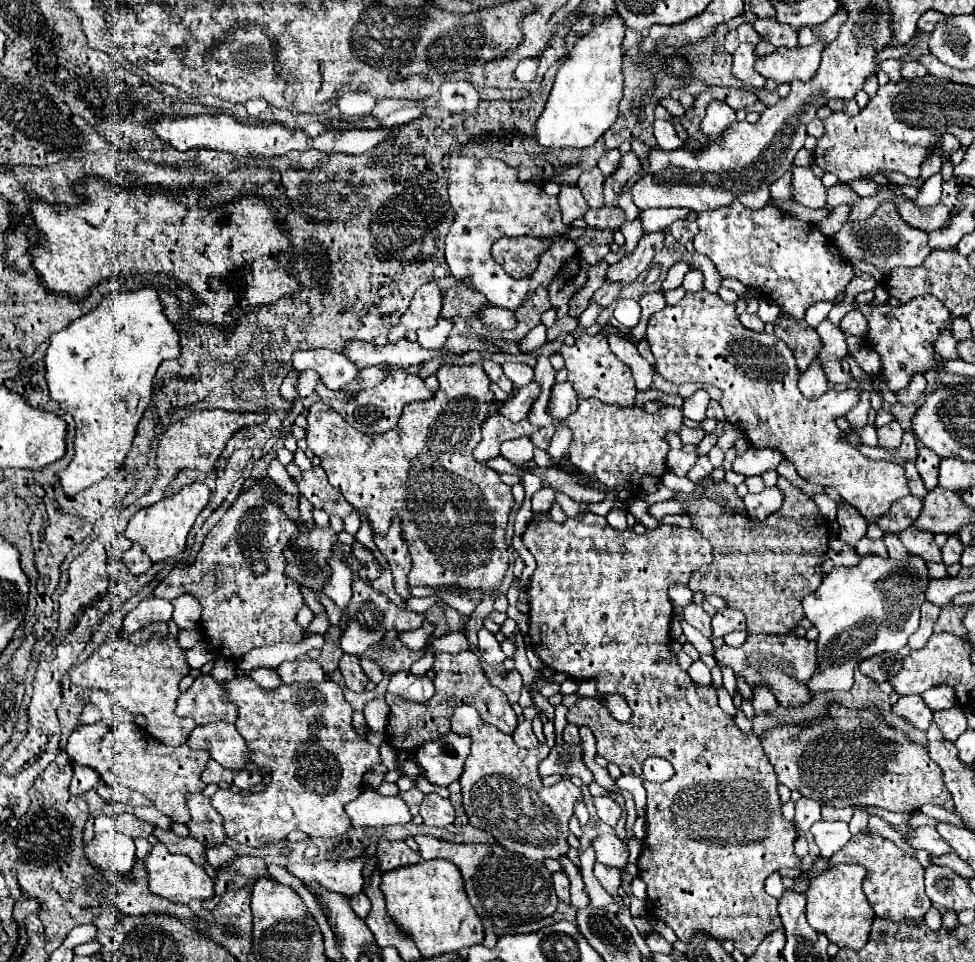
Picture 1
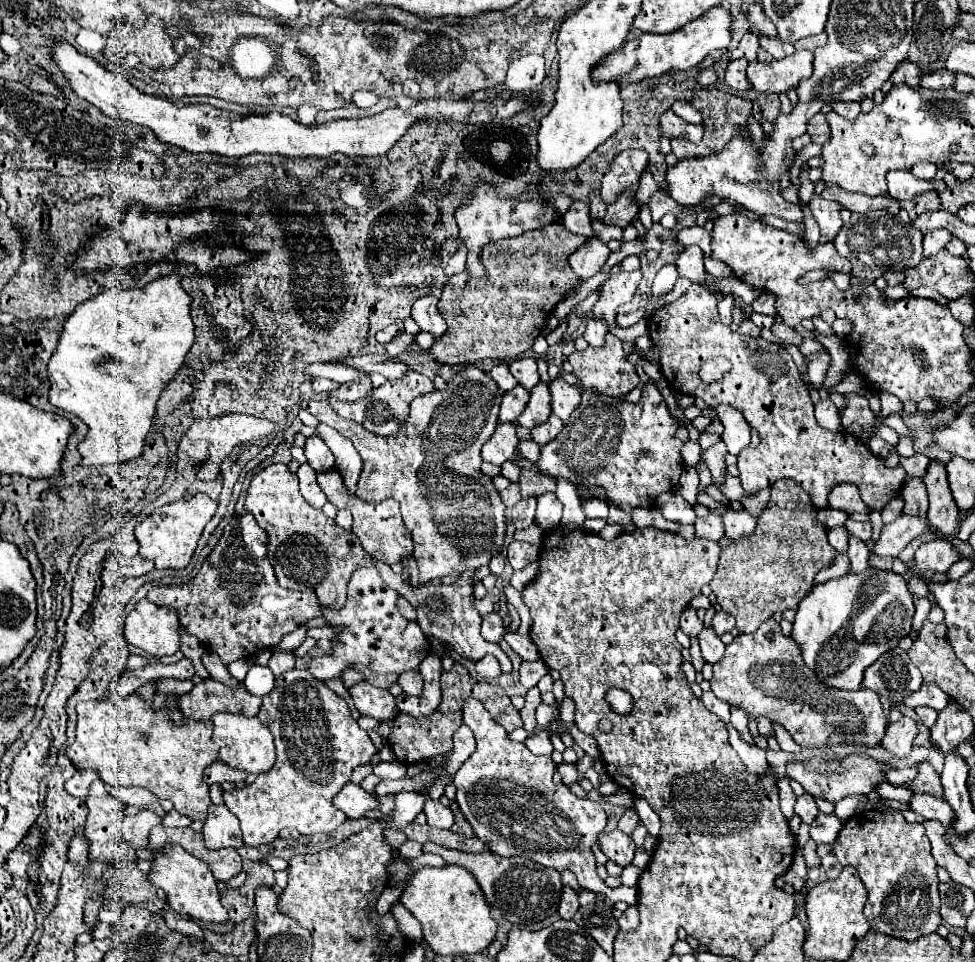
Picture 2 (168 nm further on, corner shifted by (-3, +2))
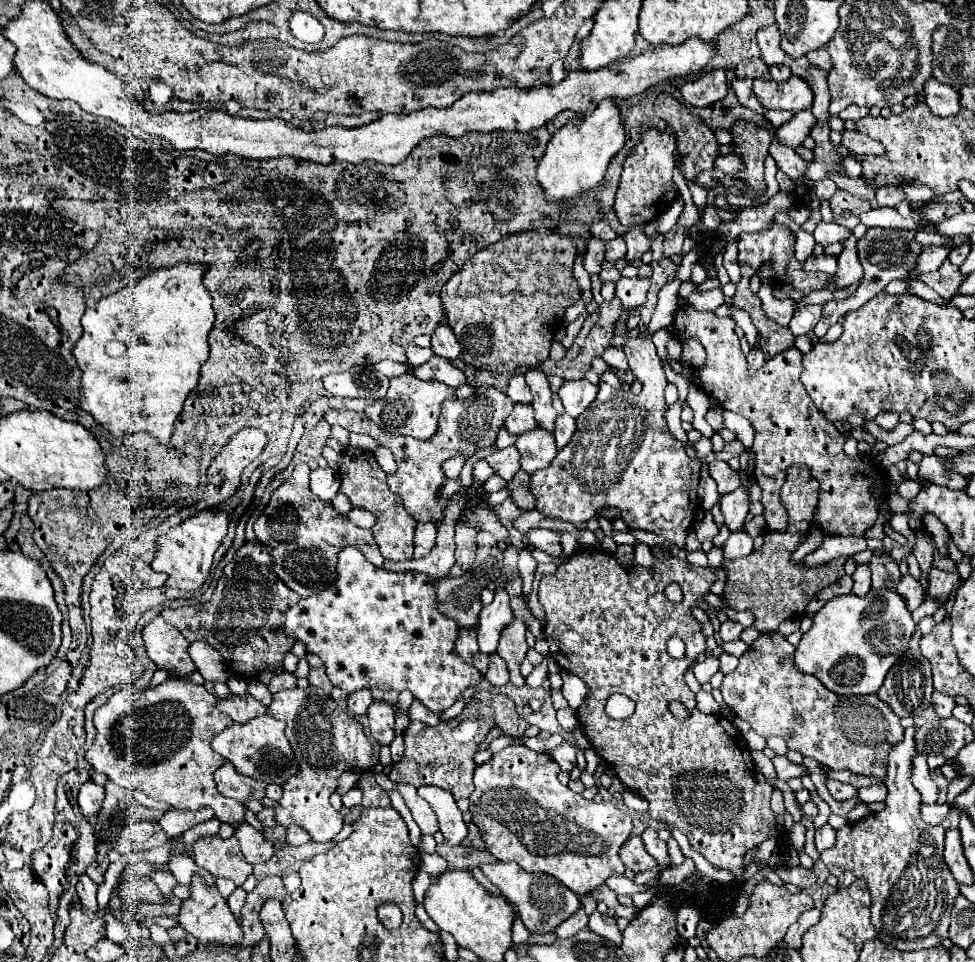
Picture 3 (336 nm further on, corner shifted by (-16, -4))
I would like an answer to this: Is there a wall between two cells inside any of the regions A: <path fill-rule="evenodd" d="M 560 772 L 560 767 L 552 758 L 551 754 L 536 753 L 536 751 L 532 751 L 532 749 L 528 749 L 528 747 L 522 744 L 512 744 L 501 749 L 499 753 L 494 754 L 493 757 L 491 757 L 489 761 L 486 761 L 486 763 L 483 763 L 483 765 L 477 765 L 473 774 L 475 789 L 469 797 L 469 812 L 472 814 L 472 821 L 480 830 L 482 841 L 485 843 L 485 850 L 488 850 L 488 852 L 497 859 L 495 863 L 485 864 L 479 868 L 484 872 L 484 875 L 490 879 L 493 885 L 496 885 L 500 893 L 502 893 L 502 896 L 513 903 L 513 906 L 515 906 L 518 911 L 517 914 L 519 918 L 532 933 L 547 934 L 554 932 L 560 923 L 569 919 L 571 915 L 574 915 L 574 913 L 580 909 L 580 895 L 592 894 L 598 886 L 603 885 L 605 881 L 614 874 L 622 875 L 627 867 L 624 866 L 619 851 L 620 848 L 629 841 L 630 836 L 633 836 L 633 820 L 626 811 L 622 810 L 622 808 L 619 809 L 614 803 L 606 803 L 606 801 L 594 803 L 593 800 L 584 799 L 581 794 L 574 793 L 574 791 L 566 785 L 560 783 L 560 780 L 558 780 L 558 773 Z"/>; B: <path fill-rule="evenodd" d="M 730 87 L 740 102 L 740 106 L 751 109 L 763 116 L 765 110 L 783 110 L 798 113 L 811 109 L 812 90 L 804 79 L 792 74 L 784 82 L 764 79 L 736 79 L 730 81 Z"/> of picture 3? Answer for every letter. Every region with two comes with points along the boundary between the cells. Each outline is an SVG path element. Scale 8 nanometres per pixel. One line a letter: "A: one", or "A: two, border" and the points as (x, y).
A: two, border (497, 860), (514, 861), (528, 872), (551, 874), (578, 896)
B: two, border (753, 80), (752, 94), (765, 109)

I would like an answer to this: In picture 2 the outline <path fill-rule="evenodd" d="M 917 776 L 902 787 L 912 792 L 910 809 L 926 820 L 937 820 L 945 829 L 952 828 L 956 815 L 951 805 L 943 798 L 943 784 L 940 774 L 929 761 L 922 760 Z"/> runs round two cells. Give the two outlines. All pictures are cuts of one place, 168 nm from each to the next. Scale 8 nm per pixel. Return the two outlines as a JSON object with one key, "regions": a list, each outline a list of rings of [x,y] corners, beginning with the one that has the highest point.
{"regions":[[[[922,760],[919,764],[917,776],[912,781],[904,783],[902,787],[909,789],[912,794],[928,793],[936,799],[944,800],[943,784],[941,784],[940,774],[935,771],[929,761]]],[[[916,793],[912,794],[910,802],[910,809],[915,814],[924,817],[926,820],[937,820],[945,829],[952,828],[955,823],[955,811],[945,800],[936,799],[928,793]]]]}

